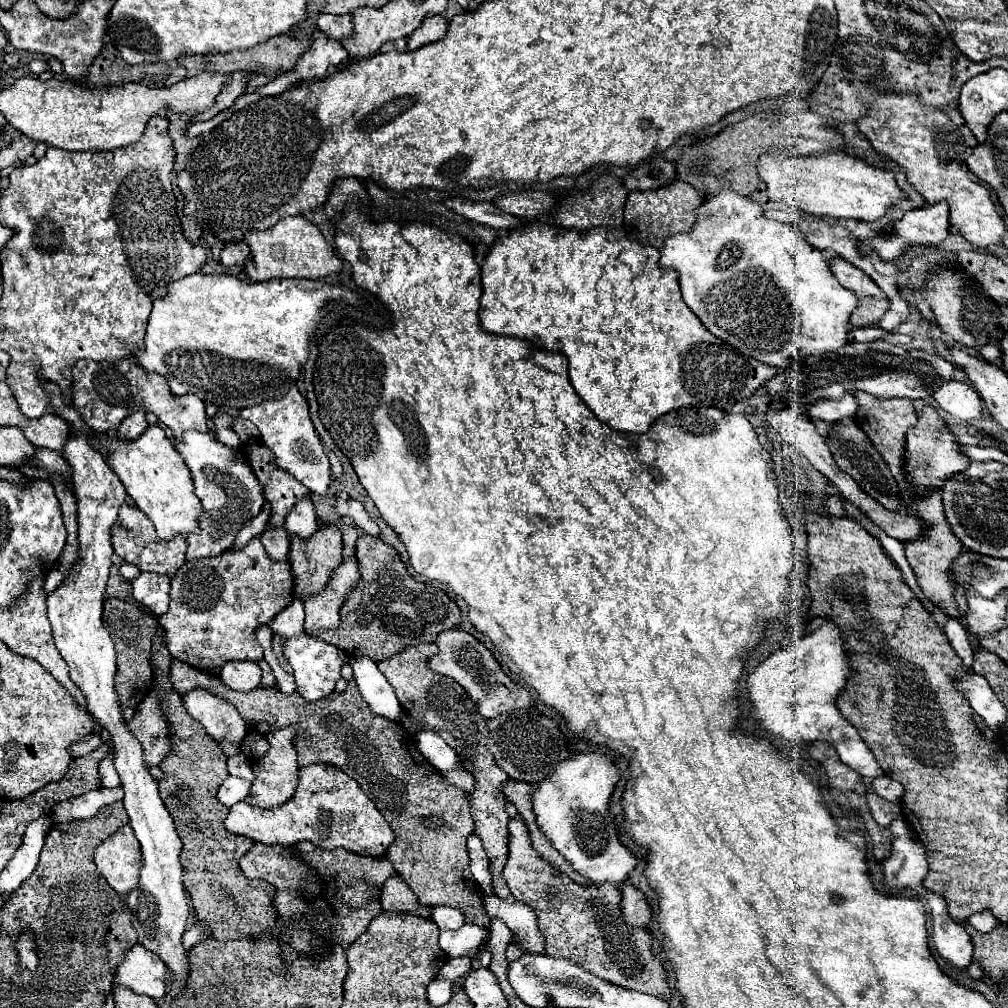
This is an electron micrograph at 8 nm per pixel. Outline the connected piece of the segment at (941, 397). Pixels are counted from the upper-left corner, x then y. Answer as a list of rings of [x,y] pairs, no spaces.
[[[957,380],[945,382],[941,384],[939,390],[935,390],[933,398],[945,412],[949,412],[959,420],[971,422],[981,418],[983,402],[979,400],[975,388],[971,388],[967,382],[957,382]]]

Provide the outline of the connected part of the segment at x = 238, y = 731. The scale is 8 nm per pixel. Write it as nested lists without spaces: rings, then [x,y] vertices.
[[[201,686],[185,692],[181,700],[185,710],[207,730],[213,740],[219,742],[229,738],[241,746],[243,738],[247,736],[247,726],[231,702]]]

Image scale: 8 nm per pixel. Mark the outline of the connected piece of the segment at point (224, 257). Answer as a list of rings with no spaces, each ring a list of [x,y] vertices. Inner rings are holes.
[[[245,240],[239,242],[225,242],[225,248],[221,250],[221,264],[225,268],[231,268],[235,264],[245,264],[249,258],[249,248]]]

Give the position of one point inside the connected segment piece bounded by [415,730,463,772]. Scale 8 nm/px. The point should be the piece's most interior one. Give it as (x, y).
(433, 747)

